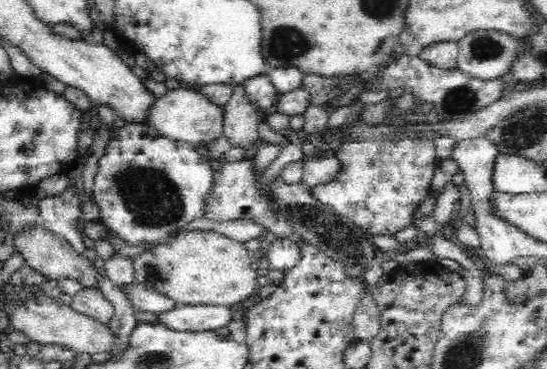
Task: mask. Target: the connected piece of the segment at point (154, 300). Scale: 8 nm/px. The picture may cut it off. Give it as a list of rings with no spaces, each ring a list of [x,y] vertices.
[[[134,282],[130,287],[119,287],[126,296],[128,303],[138,311],[148,311],[148,313],[159,313],[172,309],[176,303],[173,299],[158,293],[156,290],[148,289],[145,286]]]

